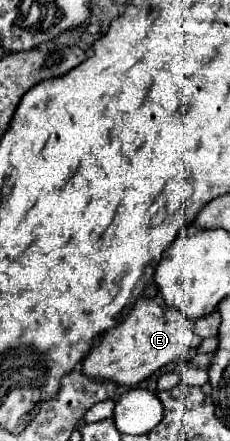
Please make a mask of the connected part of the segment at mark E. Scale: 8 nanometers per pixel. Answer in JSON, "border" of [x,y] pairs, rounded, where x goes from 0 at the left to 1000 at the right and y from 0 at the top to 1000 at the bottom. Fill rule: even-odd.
{"border":[[[609,673],[557,719],[435,764],[435,778],[365,814],[357,846],[417,864],[487,864],[504,873],[583,878],[722,823],[800,816],[826,796],[835,764],[835,728],[783,719],[765,701],[722,701],[713,710],[713,683],[696,683],[696,673]]]}

